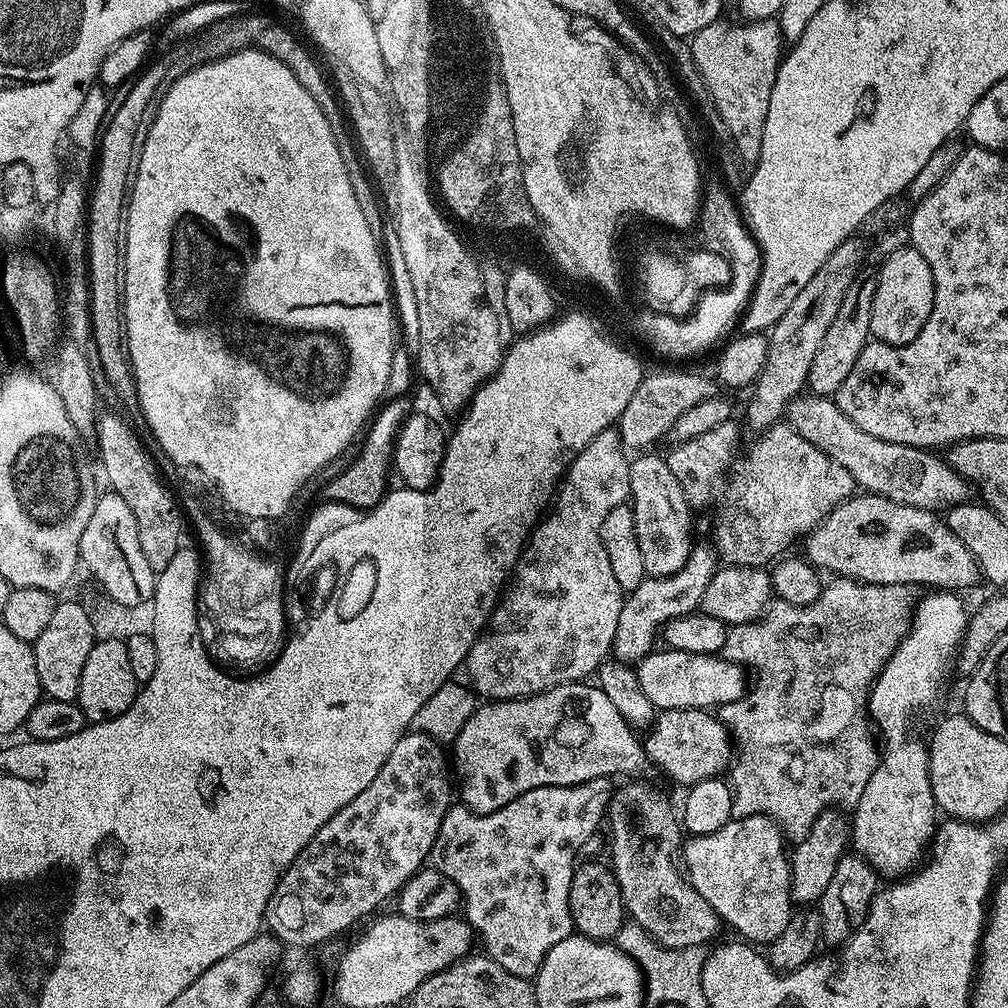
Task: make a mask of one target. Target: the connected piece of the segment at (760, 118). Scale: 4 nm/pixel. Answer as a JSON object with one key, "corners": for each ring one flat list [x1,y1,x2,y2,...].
{"corners":[[775,19,744,22,739,25,741,28,724,23,706,26,691,37,692,60,712,95,712,104,724,123,723,131,736,136,745,156,758,156,762,150,762,126,766,126,770,90,774,90,786,41]]}

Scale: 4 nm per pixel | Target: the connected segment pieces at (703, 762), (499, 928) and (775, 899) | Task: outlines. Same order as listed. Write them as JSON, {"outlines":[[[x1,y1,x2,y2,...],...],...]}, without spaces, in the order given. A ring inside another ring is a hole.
{"outlines":[[[666,709,653,719,642,743,653,765,660,767,672,780,691,786,714,779,729,767,734,745,724,723,711,711,700,709]],[[598,777,597,780,588,781,582,785,570,785,568,788,555,788,554,785,546,785,522,793,510,801,508,805,504,805,501,809,494,810,493,813,488,813,485,816,477,816,465,806,453,806,448,809,446,818,442,818,442,826,438,830,438,838,432,847,431,863,439,872,446,874,446,878,450,878,450,882,454,882,454,886,458,886,462,897,463,919,468,921,468,925,472,928,479,947,481,944,484,947,481,949,494,962,498,962,498,966,502,966,502,970,510,970,510,974,520,976,523,980,531,981,538,974,546,954,550,954,550,950,554,950,554,946,558,946,558,942,562,942,567,936,573,935,574,929,568,899,570,898,572,873,578,864,576,855,579,854,580,847,595,834,596,827,599,824,601,827,602,821,605,819,608,811,608,801,611,800,614,791,614,784,611,783,613,781,609,777]],[[741,816,733,818,716,833,693,835,682,844,682,868,692,888,714,906,721,921,736,932,741,932,745,941,756,946,771,944,790,922,794,911,792,899,792,865,789,853,784,852,785,833,769,816]]]}

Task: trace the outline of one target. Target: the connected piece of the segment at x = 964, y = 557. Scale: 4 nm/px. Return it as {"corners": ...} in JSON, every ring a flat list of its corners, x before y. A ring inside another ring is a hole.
{"corners":[[853,494,843,500,820,525,803,537,803,559,813,568,846,580,859,580,862,584,925,584,928,590,948,588,972,588,981,583,982,575,974,554,962,544,961,539,944,518,918,506,906,506,890,498,871,494]]}

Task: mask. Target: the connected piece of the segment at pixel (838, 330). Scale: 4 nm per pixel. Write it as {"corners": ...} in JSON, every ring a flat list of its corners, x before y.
{"corners":[[861,270,850,282,850,290,846,290,846,298,842,298,842,306,838,306,838,318,830,322,830,330,826,330,826,338,822,338,822,346,818,346,818,354,814,354,814,362,810,362,807,391,814,396,835,397,836,391,846,382,850,370,854,370,854,362,858,362,858,354,870,343,870,310,874,310,874,294,876,293,876,276]]}

